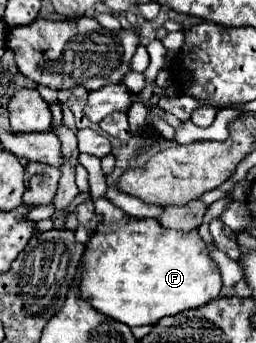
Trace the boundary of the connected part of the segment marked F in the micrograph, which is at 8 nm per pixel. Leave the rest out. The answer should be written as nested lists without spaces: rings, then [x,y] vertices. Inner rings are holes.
[[[80,155],[78,161],[90,173],[90,195],[96,213],[102,215],[78,265],[78,293],[82,301],[128,327],[140,327],[154,325],[166,315],[200,307],[218,297],[222,289],[220,273],[210,261],[206,245],[196,229],[166,229],[156,223],[156,219],[138,219],[124,213],[106,199],[108,185],[104,181],[100,159]]]

